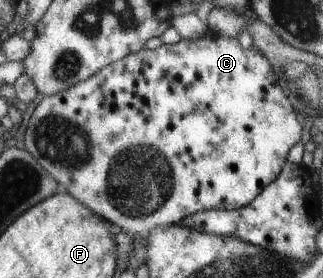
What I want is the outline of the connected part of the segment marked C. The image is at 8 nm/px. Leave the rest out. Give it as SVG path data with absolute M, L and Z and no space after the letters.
M201 35L197 40L181 40L175 44L163 44L155 50L141 49L128 54L115 63L97 71L95 76L73 84L67 90L56 95L39 97L33 112L29 115L24 131L24 147L27 152L58 182L60 189L76 197L91 212L121 231L137 234L143 238L158 227L175 225L185 216L205 209L235 210L251 203L269 183L279 175L284 166L285 154L301 136L301 124L295 118L295 112L288 98L277 84L277 78L271 71L271 62L255 46L239 46L237 39L219 35Z

